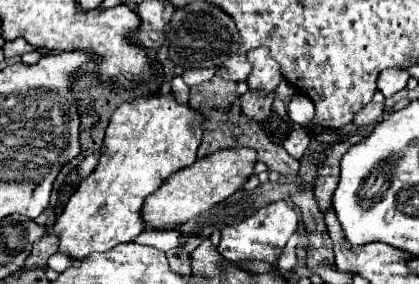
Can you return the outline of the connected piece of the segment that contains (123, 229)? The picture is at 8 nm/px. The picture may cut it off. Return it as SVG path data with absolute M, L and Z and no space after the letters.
M173 93L137 97L129 103L123 103L113 113L109 127L105 131L99 165L87 179L81 181L79 189L69 197L63 213L59 215L55 225L49 229L51 235L59 237L59 251L71 255L73 259L83 259L87 253L109 251L111 247L119 243L133 241L145 229L143 219L141 219L141 207L143 207L145 197L157 191L169 175L195 163L197 147L203 135L201 123L203 123L203 115L193 111L189 105L177 103Z

